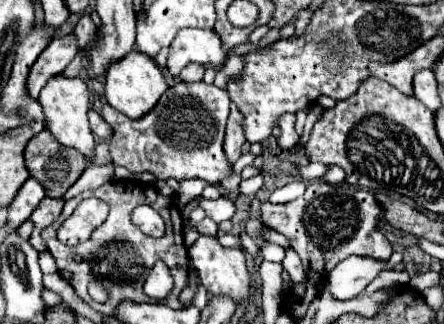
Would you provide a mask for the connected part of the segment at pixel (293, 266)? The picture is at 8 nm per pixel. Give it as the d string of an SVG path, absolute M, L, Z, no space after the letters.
M286 249L286 257L284 257L284 261L282 261L282 267L284 267L284 271L288 271L288 275L290 275L290 279L292 279L294 283L302 283L302 281L306 279L304 265L302 265L300 257L298 257L292 249Z

